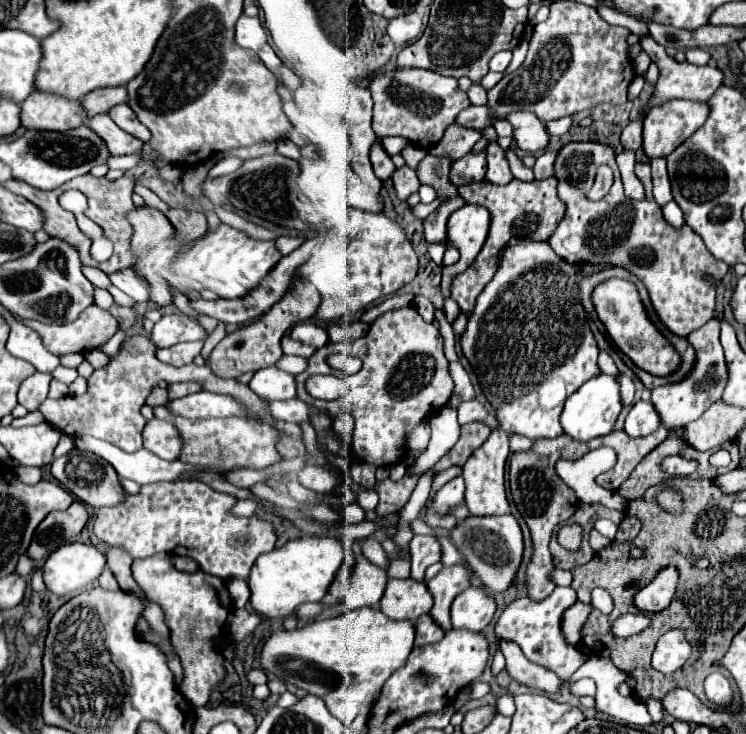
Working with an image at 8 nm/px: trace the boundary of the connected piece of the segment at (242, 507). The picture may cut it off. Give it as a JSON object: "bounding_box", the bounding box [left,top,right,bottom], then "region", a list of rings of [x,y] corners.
{"bounding_box":[232,500,258,516],"region":[[[240,500],[236,506],[232,506],[232,514],[236,516],[252,516],[258,510],[258,504],[250,500]]]}

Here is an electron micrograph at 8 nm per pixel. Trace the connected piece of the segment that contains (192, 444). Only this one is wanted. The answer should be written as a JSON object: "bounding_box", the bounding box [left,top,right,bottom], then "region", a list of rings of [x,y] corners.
{"bounding_box":[180,418,284,472],"region":[[[180,418],[180,434],[184,438],[184,458],[180,460],[186,464],[210,466],[214,470],[228,472],[234,468],[264,470],[284,460],[276,450],[276,442],[280,436],[278,430],[248,418],[208,418],[204,422],[192,422],[190,418]]]}

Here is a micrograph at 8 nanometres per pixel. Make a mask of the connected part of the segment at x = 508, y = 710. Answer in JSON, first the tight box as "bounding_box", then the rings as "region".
{"bounding_box":[496,694,516,716],"region":[[[510,694],[500,696],[496,708],[498,708],[498,712],[504,714],[504,716],[514,716],[514,710],[516,710],[516,708],[514,708],[514,698],[512,698]]]}

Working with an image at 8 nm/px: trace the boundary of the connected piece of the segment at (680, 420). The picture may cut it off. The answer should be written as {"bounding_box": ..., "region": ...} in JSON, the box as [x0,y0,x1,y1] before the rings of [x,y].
{"bounding_box":[650,318,728,430],"region":[[[712,318],[704,326],[692,330],[692,334],[688,334],[688,340],[696,348],[696,366],[694,366],[692,374],[680,384],[654,388],[652,398],[650,398],[652,406],[656,406],[656,412],[660,414],[662,426],[666,430],[678,430],[678,428],[686,426],[688,422],[696,420],[698,416],[702,416],[702,412],[708,410],[708,406],[712,402],[722,398],[722,392],[724,392],[724,386],[728,380],[726,360],[724,360],[724,352],[720,346],[720,322],[718,322],[718,318]]]}

